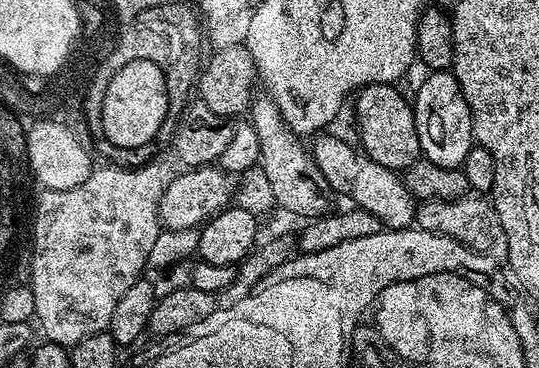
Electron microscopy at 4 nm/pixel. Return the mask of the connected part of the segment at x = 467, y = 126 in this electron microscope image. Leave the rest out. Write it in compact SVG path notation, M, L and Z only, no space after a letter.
M432 70L420 84L416 100L412 104L416 116L418 142L423 159L434 162L434 166L460 168L466 154L474 146L472 115L470 106L458 86L455 76L448 70Z

